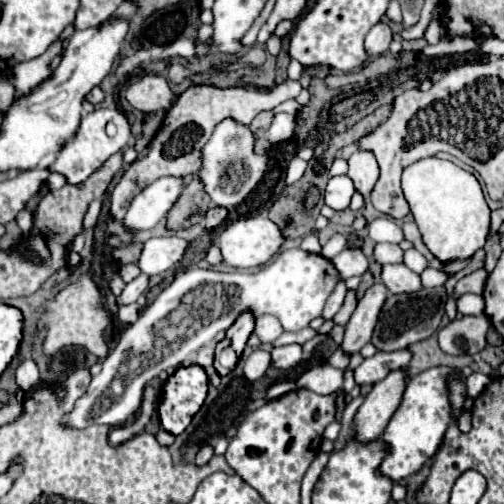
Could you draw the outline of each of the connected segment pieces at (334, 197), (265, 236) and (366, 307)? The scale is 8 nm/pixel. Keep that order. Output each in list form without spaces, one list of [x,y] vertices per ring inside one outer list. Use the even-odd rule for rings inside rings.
[[[333,176],[325,190],[325,204],[333,210],[345,210],[353,196],[355,188],[349,176]]]
[[[267,210],[260,211],[256,216],[241,217],[237,222],[225,226],[219,236],[215,236],[215,244],[221,250],[223,264],[233,268],[245,268],[245,270],[261,266],[267,260],[271,260],[277,254],[281,242],[283,242],[283,236],[279,228],[269,220]]]
[[[375,282],[365,296],[359,300],[349,324],[345,326],[345,338],[343,338],[343,352],[353,356],[355,352],[359,352],[365,344],[371,342],[375,324],[377,324],[377,316],[381,312],[381,306],[387,298],[387,290],[385,286],[381,286],[379,282]]]

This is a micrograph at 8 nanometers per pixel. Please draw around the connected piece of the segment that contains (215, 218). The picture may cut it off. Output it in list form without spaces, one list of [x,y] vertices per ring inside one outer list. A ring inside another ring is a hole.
[[[209,208],[205,220],[207,220],[207,230],[215,230],[217,226],[221,226],[227,218],[227,210],[225,208]]]

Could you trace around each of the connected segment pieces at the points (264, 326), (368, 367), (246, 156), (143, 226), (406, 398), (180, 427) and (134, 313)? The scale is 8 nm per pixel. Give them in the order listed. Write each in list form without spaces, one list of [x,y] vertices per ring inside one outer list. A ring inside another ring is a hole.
[[[261,316],[255,322],[255,334],[261,338],[263,344],[271,344],[273,340],[277,340],[283,334],[283,326],[273,316]]]
[[[409,350],[377,352],[375,356],[363,360],[363,362],[355,368],[355,382],[357,382],[359,386],[363,386],[363,384],[373,386],[375,382],[383,380],[389,372],[407,366],[409,360],[411,360],[411,352],[409,352]]]
[[[221,122],[213,132],[211,140],[205,144],[205,158],[199,170],[205,190],[211,196],[213,206],[237,206],[245,200],[245,196],[259,184],[267,170],[267,156],[257,156],[253,152],[253,134],[247,126],[237,126],[235,122]]]
[[[159,178],[149,184],[141,194],[137,194],[127,208],[123,226],[127,232],[151,230],[175,204],[177,200],[177,180],[179,178]]]
[[[439,366],[439,368],[429,368],[407,380],[407,390],[403,394],[403,400],[381,436],[381,442],[387,448],[387,454],[377,468],[377,472],[381,476],[387,476],[389,480],[399,482],[401,478],[407,478],[415,470],[419,470],[441,446],[445,434],[441,434],[439,414],[441,414],[441,418],[443,418],[443,414],[447,416],[449,402],[447,402],[445,378],[449,372],[451,372],[449,368]]]
[[[201,366],[179,368],[175,374],[171,374],[163,386],[161,404],[157,410],[161,426],[179,436],[205,402],[207,386],[209,380]]]
[[[129,304],[129,306],[121,306],[117,316],[119,316],[121,324],[133,324],[133,322],[137,322],[139,312],[141,312],[141,306],[139,304]]]

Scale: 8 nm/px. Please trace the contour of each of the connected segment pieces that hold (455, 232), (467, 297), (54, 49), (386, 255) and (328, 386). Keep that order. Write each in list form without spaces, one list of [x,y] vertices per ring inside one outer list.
[[[435,156],[423,158],[403,170],[401,190],[421,232],[423,244],[439,262],[449,264],[467,260],[485,246],[489,234],[489,206],[471,172],[449,160]]]
[[[463,294],[457,300],[457,308],[463,316],[479,316],[479,314],[485,314],[485,300],[483,296],[477,296],[477,294]]]
[[[61,40],[51,44],[49,50],[45,54],[41,54],[39,58],[17,64],[13,68],[11,82],[15,84],[19,94],[29,94],[29,90],[33,90],[33,86],[37,86],[37,82],[43,82],[45,78],[49,78],[49,74],[51,74],[49,62],[51,62],[53,54],[61,54]]]
[[[375,244],[373,260],[379,264],[395,264],[401,262],[403,250],[397,244]]]
[[[359,354],[353,356],[351,364],[343,370],[337,370],[333,368],[331,364],[319,364],[311,370],[307,370],[299,380],[297,380],[297,388],[307,388],[307,390],[313,390],[317,394],[323,394],[323,396],[329,396],[329,394],[335,394],[337,390],[343,388],[343,380],[345,380],[345,370],[353,370],[359,360],[363,360]]]

